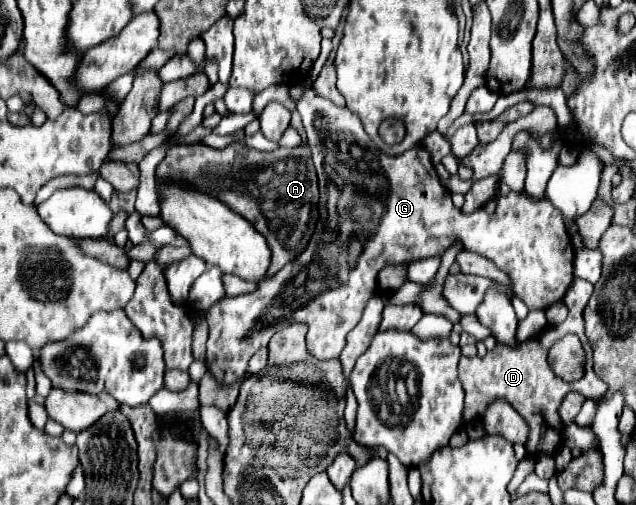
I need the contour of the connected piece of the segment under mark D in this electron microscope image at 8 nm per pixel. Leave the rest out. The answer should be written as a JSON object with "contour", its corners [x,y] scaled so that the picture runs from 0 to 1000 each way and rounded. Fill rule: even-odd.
{"contour":[[[904,552],[901,564],[895,568],[892,584],[888,584],[888,600],[895,608],[895,628],[873,644],[863,648],[857,659],[851,659],[841,671],[832,671],[819,683],[810,687],[797,687],[791,679],[781,679],[775,695],[769,695],[759,711],[753,707],[725,707],[722,715],[722,750],[728,758],[731,770],[731,810],[728,810],[728,830],[737,838],[744,830],[753,830],[763,814],[763,806],[769,798],[775,798],[778,790],[794,790],[807,802],[807,810],[832,838],[835,857],[832,857],[832,877],[829,877],[829,893],[835,901],[844,897],[860,897],[869,901],[879,885],[882,885],[882,857],[879,853],[860,853],[860,818],[873,822],[876,806],[882,802],[885,786],[898,774],[907,774],[921,788],[942,794],[951,778],[954,778],[954,758],[948,758],[936,735],[932,735],[932,711],[929,711],[929,679],[920,667],[920,644],[917,644],[917,612],[923,604],[923,592],[929,588],[932,564],[917,556],[917,552]],[[892,659],[904,659],[915,677],[923,677],[923,709],[918,725],[920,747],[901,758],[885,754],[882,747],[876,747],[869,739],[869,731],[860,719],[860,699],[866,691],[866,683],[882,671]]]}

